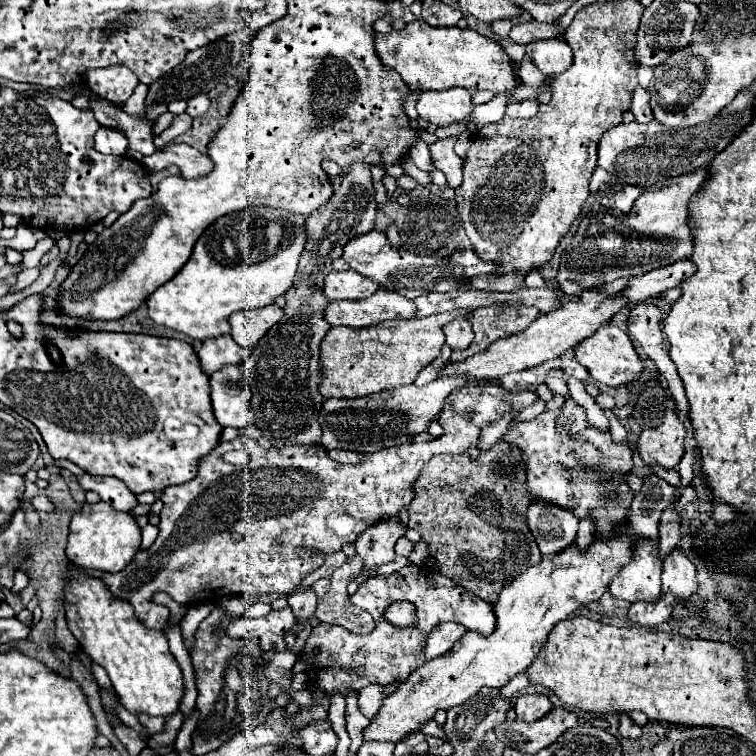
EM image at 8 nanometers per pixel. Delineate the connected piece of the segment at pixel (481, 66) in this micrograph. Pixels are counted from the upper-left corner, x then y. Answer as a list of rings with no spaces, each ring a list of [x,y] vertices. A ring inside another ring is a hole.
[[[414,20],[404,30],[376,34],[376,52],[382,64],[394,68],[408,88],[446,90],[460,86],[470,92],[492,90],[494,94],[502,94],[514,90],[520,78],[518,64],[506,54],[500,42],[470,28],[434,28],[424,24],[424,20]]]

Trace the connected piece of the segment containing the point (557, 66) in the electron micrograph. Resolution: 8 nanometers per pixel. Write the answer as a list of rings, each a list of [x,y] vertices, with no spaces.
[[[546,38],[526,44],[526,54],[530,54],[544,76],[558,76],[572,66],[572,50],[564,38]]]

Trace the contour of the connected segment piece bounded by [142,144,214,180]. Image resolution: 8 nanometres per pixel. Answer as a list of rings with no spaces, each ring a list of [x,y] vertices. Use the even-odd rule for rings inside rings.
[[[172,144],[168,148],[162,148],[152,156],[144,156],[142,164],[148,172],[158,172],[168,164],[176,164],[180,168],[182,178],[188,178],[188,180],[206,176],[214,166],[206,154],[190,148],[188,144]]]

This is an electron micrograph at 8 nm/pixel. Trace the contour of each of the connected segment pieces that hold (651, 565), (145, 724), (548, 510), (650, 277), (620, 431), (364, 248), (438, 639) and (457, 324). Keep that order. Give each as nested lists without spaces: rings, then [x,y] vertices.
[[[640,538],[636,550],[632,550],[632,562],[612,578],[608,590],[612,596],[626,602],[656,602],[662,594],[660,570],[662,560],[658,556],[658,540],[648,542],[648,538]]]
[[[136,714],[136,716],[148,736],[154,736],[156,732],[164,730],[164,718],[148,718],[148,714]]]
[[[536,502],[530,504],[526,512],[526,522],[536,538],[542,556],[548,556],[560,554],[560,550],[568,548],[574,542],[580,520],[570,510]]]
[[[680,260],[680,262],[674,262],[670,266],[664,266],[664,268],[656,268],[656,270],[650,270],[648,274],[644,276],[638,276],[638,278],[632,278],[628,282],[628,286],[622,290],[622,294],[630,300],[630,302],[640,302],[640,300],[646,300],[650,296],[656,296],[664,290],[670,290],[670,288],[676,288],[680,286],[686,278],[690,278],[692,274],[696,272],[696,266],[694,262],[690,260]]]
[[[604,410],[604,414],[606,414],[608,422],[610,422],[610,434],[612,434],[612,438],[614,438],[616,442],[622,442],[622,440],[628,436],[626,426],[622,424],[622,420],[620,420],[612,410]]]
[[[370,230],[368,234],[360,234],[360,236],[352,238],[344,246],[342,258],[348,262],[348,266],[352,270],[356,270],[358,274],[374,280],[378,284],[378,288],[394,290],[400,296],[410,298],[410,300],[414,300],[420,294],[430,292],[430,290],[448,292],[448,290],[452,290],[452,288],[456,288],[460,284],[460,278],[472,278],[472,276],[478,276],[478,274],[492,274],[498,268],[492,262],[480,260],[472,248],[454,250],[448,258],[418,256],[418,254],[412,254],[412,252],[408,252],[404,248],[392,246],[388,236],[384,232],[380,232],[380,230]]]
[[[452,622],[436,626],[436,628],[430,632],[430,636],[428,636],[428,644],[426,644],[425,647],[426,660],[432,660],[436,658],[436,656],[446,654],[446,652],[462,638],[464,632],[466,632],[464,626],[452,624]]]
[[[456,318],[454,322],[446,324],[442,332],[446,334],[446,344],[450,348],[466,348],[474,338],[472,324],[468,318]]]

